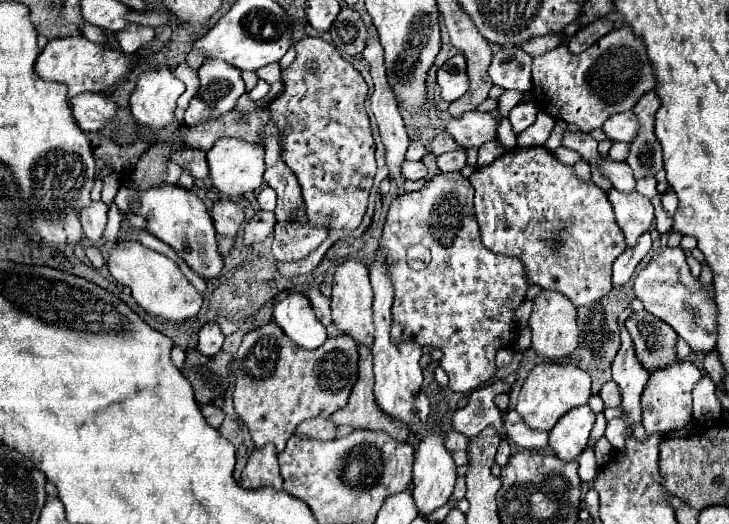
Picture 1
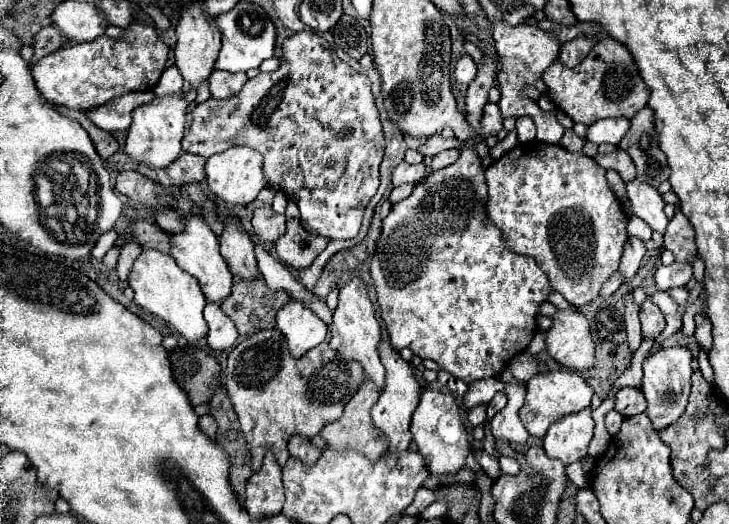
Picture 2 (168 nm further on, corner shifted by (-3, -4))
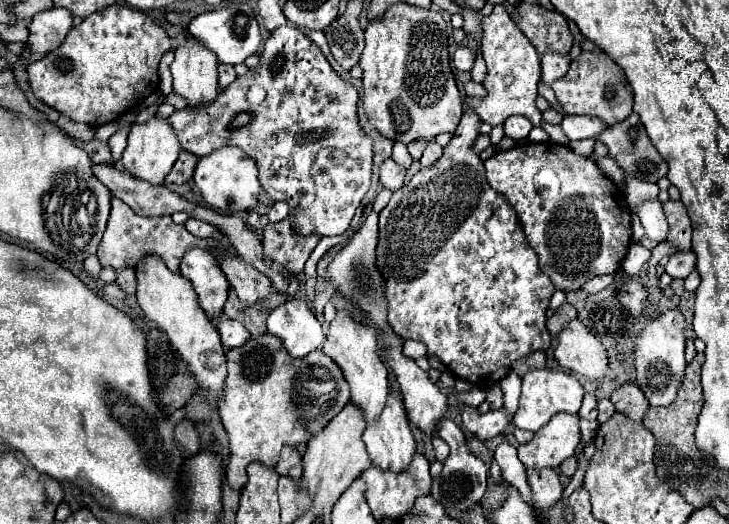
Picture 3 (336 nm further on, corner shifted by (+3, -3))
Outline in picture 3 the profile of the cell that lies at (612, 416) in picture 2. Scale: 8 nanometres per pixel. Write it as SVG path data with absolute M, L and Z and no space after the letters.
M601 399L599 405L597 405L597 411L599 411L597 421L599 421L599 425L601 425L601 423L605 423L605 421L615 413L615 407L613 407L613 403L611 403L609 399Z

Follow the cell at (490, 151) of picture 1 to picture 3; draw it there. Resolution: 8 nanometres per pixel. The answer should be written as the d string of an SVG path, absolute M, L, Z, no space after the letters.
M495 5L493 11L481 19L481 55L487 63L487 77L483 87L487 91L485 97L465 97L463 107L471 107L481 121L489 125L501 125L511 115L527 117L535 127L541 125L541 111L535 107L537 85L541 77L541 65L537 49L525 39L525 35L517 29L509 13L503 5Z

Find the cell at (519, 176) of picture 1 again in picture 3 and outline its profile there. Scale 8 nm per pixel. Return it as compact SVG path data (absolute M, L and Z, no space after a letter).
M527 143L509 151L499 151L485 161L489 185L505 195L517 211L519 223L529 245L539 255L539 267L545 271L557 289L577 291L595 275L615 275L627 255L631 243L631 211L619 201L619 187L607 179L593 159L573 153L567 145L557 143Z

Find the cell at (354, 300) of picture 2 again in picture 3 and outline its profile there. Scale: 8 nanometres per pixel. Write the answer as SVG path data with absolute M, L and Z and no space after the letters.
M339 311L333 323L329 325L323 351L341 367L351 387L351 403L363 411L365 423L371 425L373 421L377 421L389 395L389 373L377 355L377 331L369 325L353 321L345 311Z

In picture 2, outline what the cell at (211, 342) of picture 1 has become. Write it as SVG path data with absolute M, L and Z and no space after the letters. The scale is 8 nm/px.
M207 302L205 306L205 320L209 324L207 344L211 350L227 350L237 340L235 324L223 314L221 306L215 302Z

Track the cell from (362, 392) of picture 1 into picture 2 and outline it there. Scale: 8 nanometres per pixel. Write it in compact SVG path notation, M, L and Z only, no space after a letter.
M365 378L363 384L359 386L357 394L347 402L347 406L343 410L343 416L339 420L327 424L321 430L321 436L327 440L327 446L333 446L333 448L353 448L353 450L363 452L369 458L383 456L387 452L387 440L385 438L379 438L381 432L375 428L375 424L373 424L373 420L369 416L369 410L375 404L377 398L379 398L379 392L375 390L373 382L369 378Z

